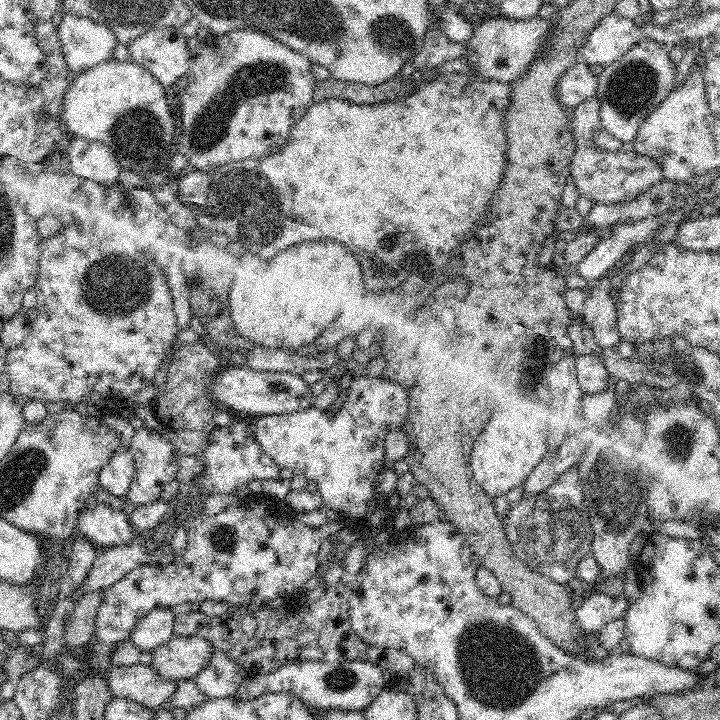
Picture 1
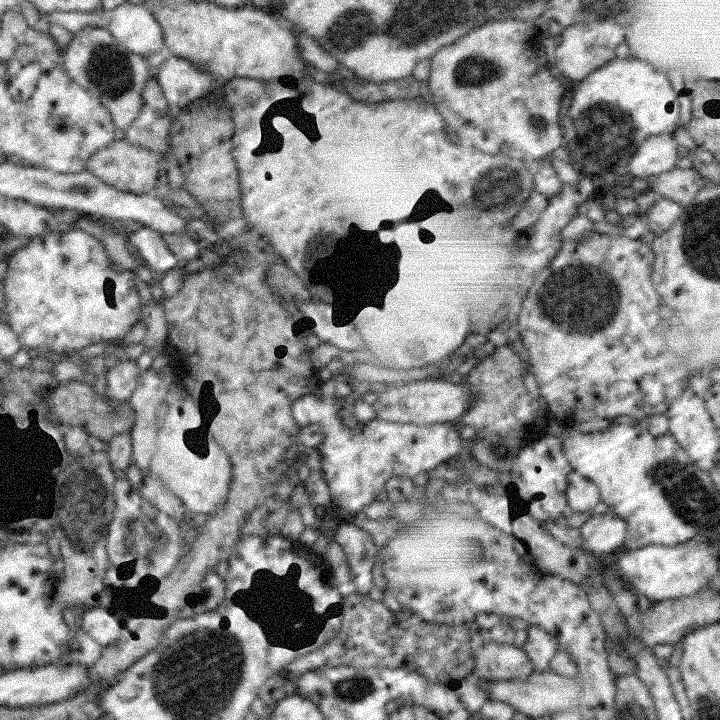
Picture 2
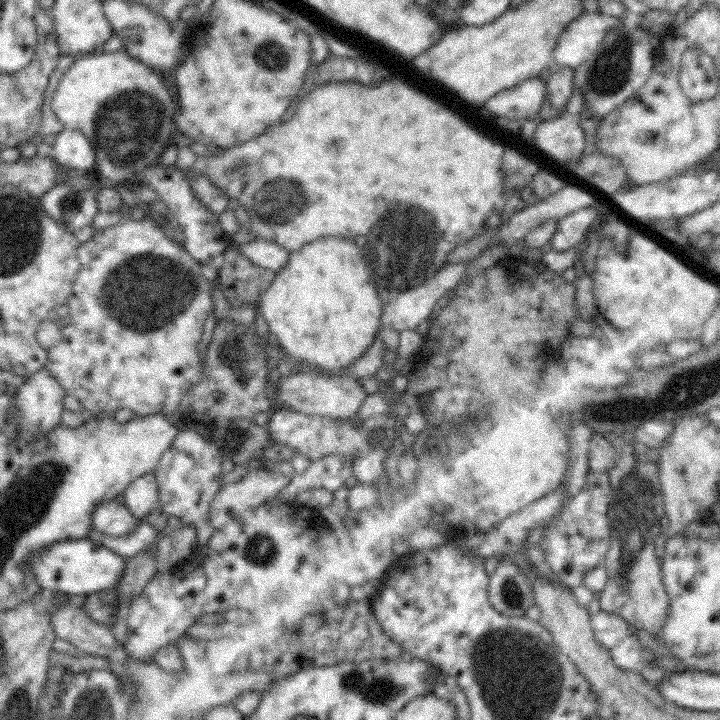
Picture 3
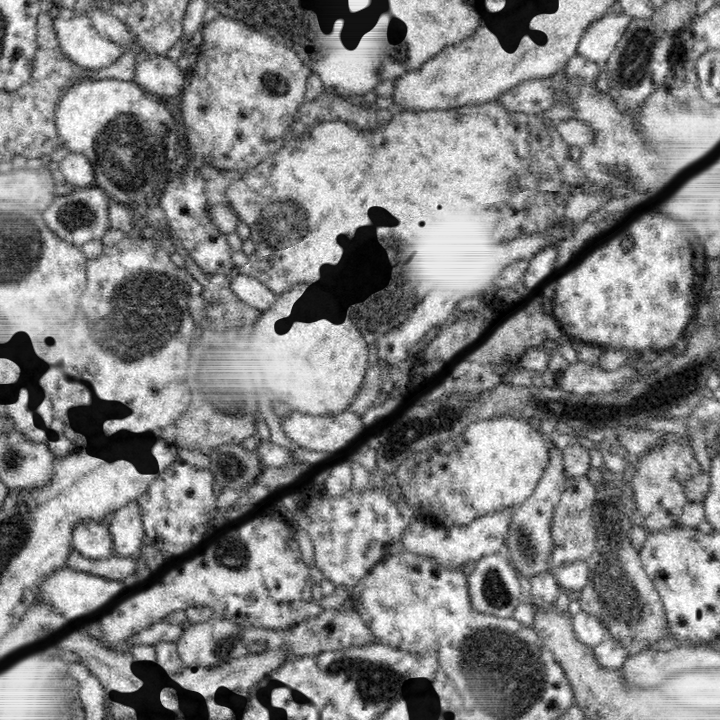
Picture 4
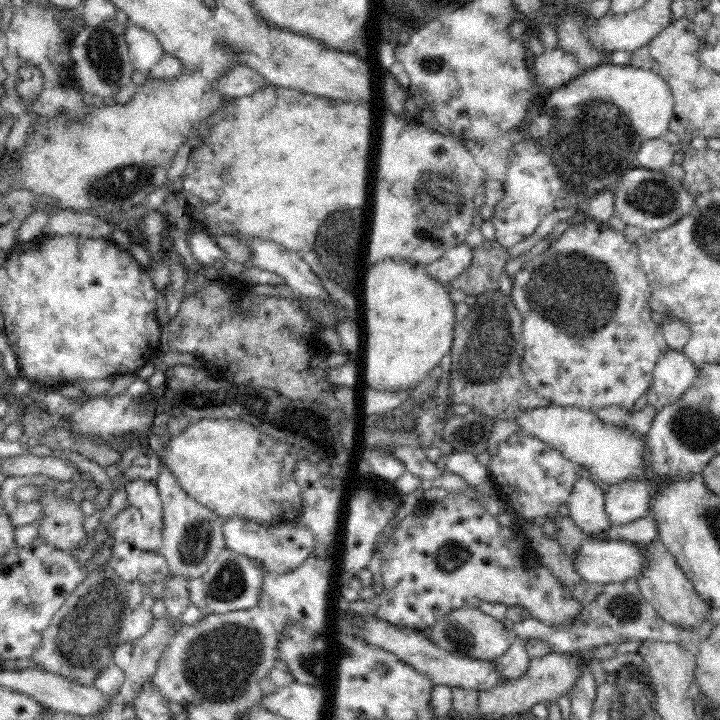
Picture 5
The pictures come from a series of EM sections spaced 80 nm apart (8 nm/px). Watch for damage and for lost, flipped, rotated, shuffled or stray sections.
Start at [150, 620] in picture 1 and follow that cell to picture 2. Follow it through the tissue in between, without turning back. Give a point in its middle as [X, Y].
[541, 647]

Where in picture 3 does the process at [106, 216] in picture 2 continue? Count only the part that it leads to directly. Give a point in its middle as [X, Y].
[676, 198]

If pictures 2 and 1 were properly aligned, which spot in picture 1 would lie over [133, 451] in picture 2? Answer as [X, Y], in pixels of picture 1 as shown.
[562, 439]

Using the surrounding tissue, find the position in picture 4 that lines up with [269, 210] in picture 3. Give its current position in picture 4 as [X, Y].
[273, 238]

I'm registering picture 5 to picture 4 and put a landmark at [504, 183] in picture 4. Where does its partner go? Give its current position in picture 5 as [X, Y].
[246, 160]

